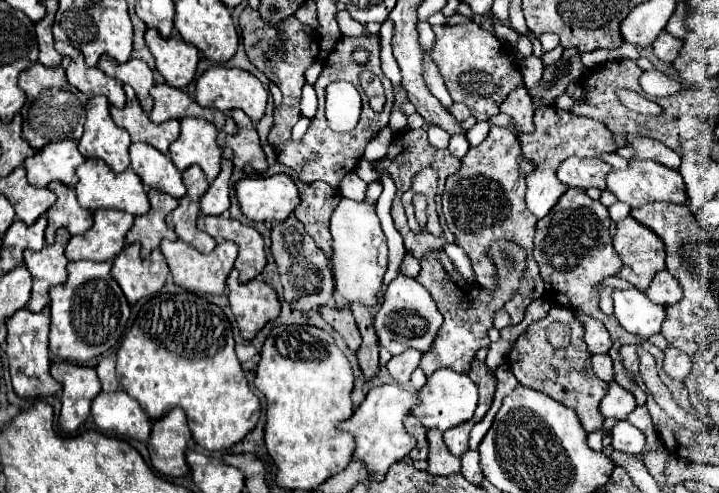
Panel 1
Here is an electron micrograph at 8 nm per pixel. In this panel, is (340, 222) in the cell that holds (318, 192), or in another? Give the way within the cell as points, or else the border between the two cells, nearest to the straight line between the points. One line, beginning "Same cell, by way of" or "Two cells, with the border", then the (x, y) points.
Two cells, with the border (331, 268), (333, 266), (331, 259), (333, 250), (330, 220), (342, 197)

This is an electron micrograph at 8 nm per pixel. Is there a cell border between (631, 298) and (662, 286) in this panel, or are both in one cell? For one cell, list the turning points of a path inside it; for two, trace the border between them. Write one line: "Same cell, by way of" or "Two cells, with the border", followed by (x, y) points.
Two cells, with the border (645, 292), (653, 300), (653, 303), (657, 303), (657, 305), (662, 305), (666, 308)

